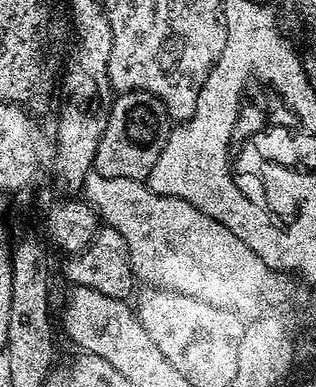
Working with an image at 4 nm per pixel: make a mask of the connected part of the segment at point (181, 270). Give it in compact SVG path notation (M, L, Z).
M91 173L81 194L97 211L99 220L124 237L134 278L141 282L143 279L143 284L196 297L239 313L247 313L270 301L288 301L296 293L296 281L289 274L272 270L260 261L227 227L188 201L156 193L143 180L109 179Z

